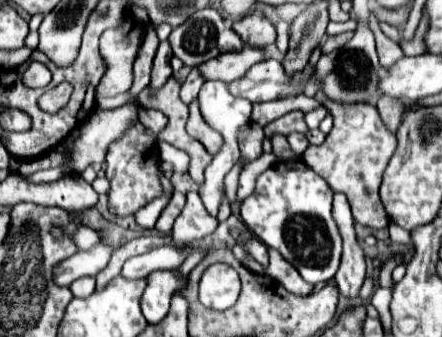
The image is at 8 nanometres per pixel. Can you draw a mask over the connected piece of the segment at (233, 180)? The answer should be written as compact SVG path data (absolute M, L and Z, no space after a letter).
M235 164L224 179L224 186L230 203L236 202L236 192L238 189L239 175L241 170L242 168L240 164Z

